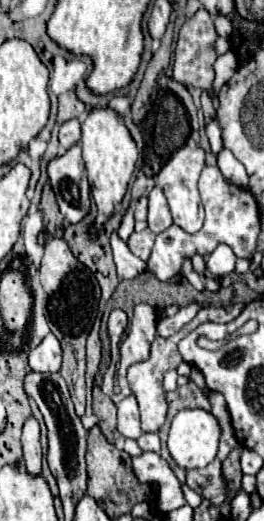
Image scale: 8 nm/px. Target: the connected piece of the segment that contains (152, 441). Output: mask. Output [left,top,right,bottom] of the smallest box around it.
[138,433,160,453]

